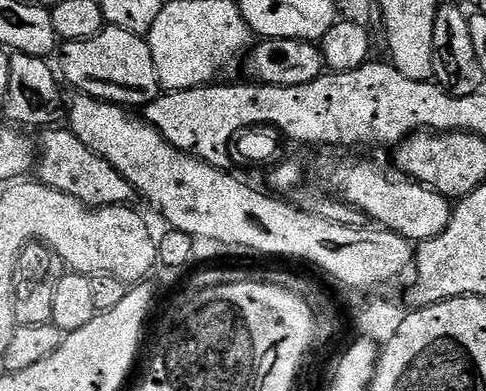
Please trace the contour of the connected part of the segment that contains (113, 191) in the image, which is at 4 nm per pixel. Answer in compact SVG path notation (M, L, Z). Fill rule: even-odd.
M50 128L43 134L46 135L43 136L42 146L40 142L40 149L36 154L36 178L43 186L64 192L91 208L133 203L133 198L136 198L134 186L128 184L128 180L124 180L124 176L120 176L120 172L116 172L116 168L112 168L112 164L108 164L104 156L96 156L96 152L92 152L92 148L88 148L69 128Z

